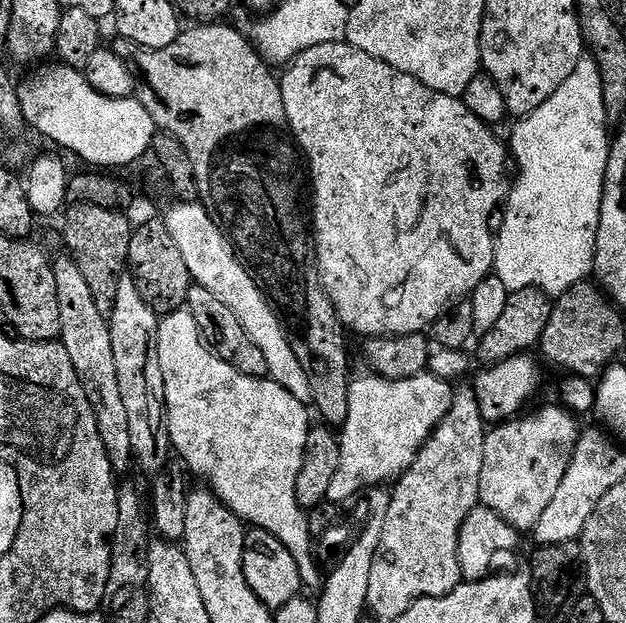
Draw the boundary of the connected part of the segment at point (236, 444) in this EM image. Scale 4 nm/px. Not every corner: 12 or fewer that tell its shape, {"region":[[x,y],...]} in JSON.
{"region":[[186,308],[159,322],[171,448],[322,590],[297,475],[313,421]]}

